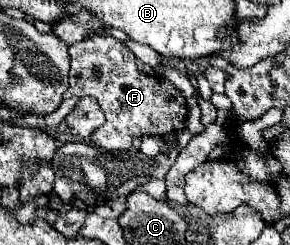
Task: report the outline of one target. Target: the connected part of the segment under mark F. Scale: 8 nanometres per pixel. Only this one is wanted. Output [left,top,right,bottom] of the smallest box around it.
[65,35,187,151]

